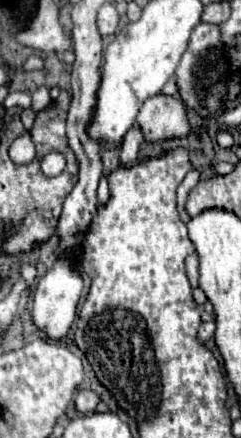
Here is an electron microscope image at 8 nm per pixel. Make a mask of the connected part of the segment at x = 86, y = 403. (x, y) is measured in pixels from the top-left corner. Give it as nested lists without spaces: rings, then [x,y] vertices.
[[[81,390],[75,398],[75,406],[81,414],[91,414],[97,404],[99,404],[99,396],[91,390]]]

